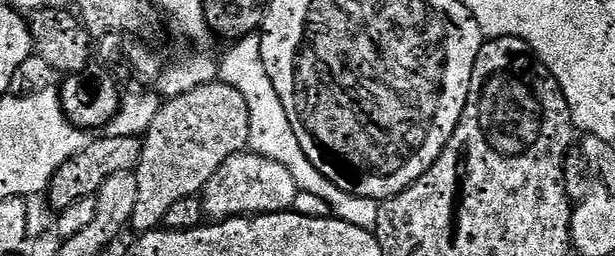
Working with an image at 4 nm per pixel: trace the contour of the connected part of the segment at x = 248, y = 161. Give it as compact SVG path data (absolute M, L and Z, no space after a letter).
M244 150L227 161L209 178L204 186L201 199L203 210L216 221L226 220L228 216L257 216L260 212L286 212L292 207L300 190L295 185L293 174L281 162L273 162L264 156L257 156Z

